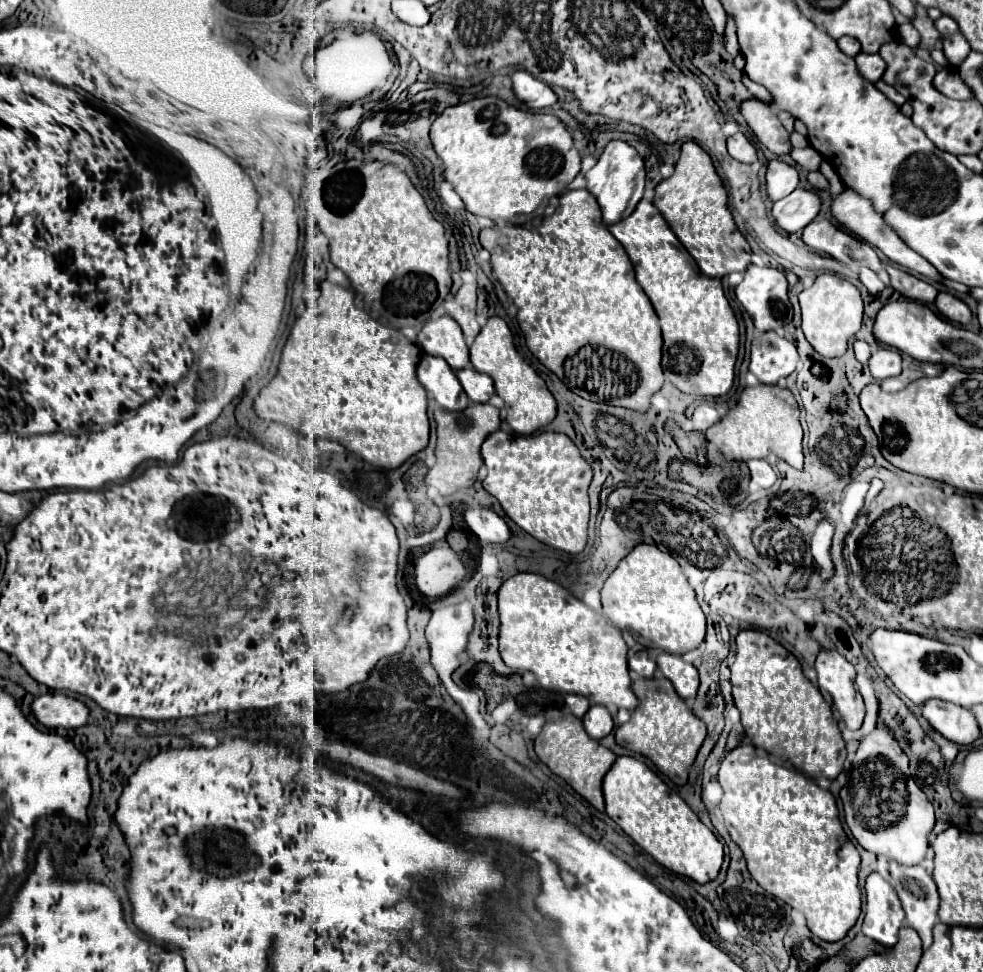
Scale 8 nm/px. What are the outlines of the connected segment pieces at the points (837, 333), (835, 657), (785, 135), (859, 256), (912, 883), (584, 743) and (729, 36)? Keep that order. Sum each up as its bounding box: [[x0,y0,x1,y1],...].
[[799,272,863,356],[815,650,865,730],[741,100,793,156],[803,220,881,272],[889,862,939,948],[535,708,617,812],[725,14,739,56]]

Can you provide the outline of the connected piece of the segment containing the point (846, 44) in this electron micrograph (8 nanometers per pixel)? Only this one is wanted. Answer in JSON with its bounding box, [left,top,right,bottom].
[837,36,861,56]

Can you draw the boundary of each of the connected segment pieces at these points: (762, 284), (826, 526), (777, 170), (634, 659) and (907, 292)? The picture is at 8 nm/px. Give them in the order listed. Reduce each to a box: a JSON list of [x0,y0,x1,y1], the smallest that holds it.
[[735,266,793,332],[811,518,833,582],[767,160,799,202],[629,650,657,678],[885,266,939,304]]

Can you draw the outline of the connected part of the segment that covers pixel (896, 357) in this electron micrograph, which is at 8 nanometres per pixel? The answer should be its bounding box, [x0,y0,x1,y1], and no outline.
[869,348,901,380]

